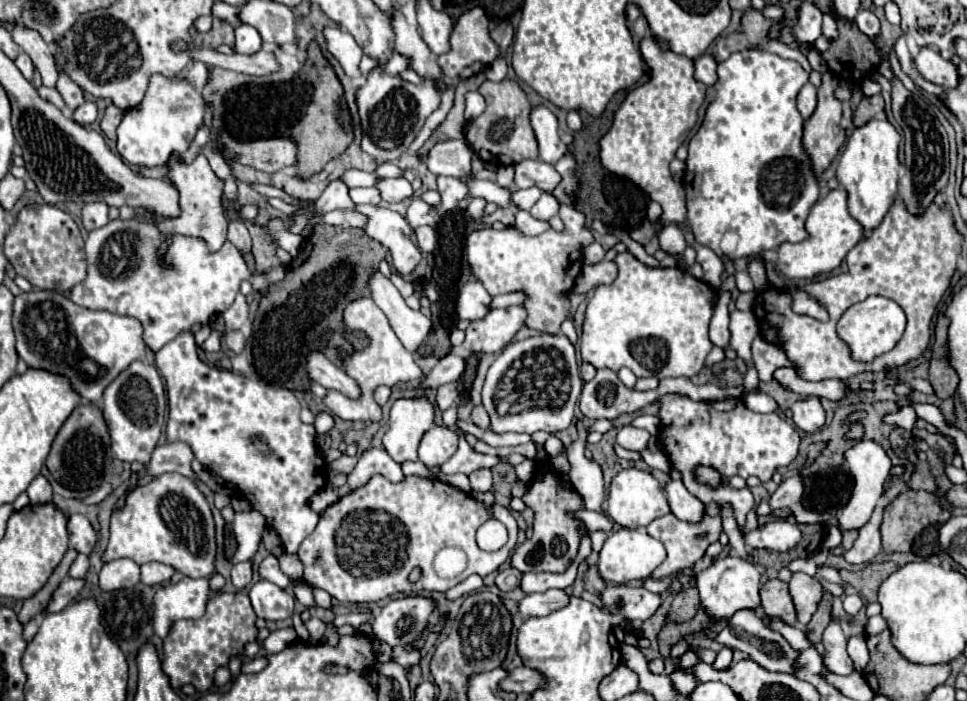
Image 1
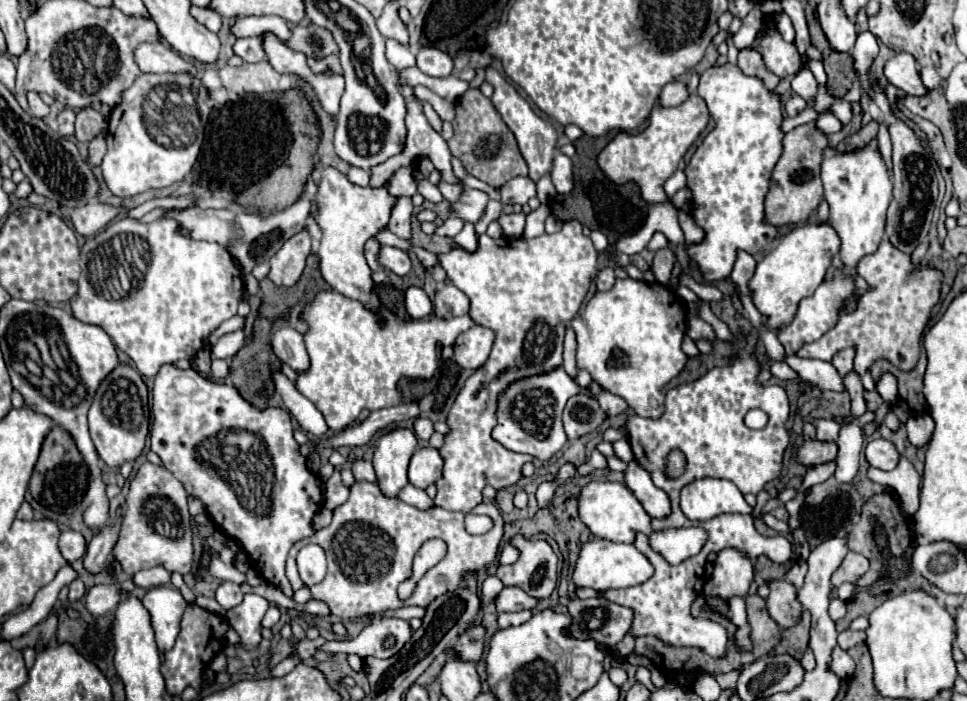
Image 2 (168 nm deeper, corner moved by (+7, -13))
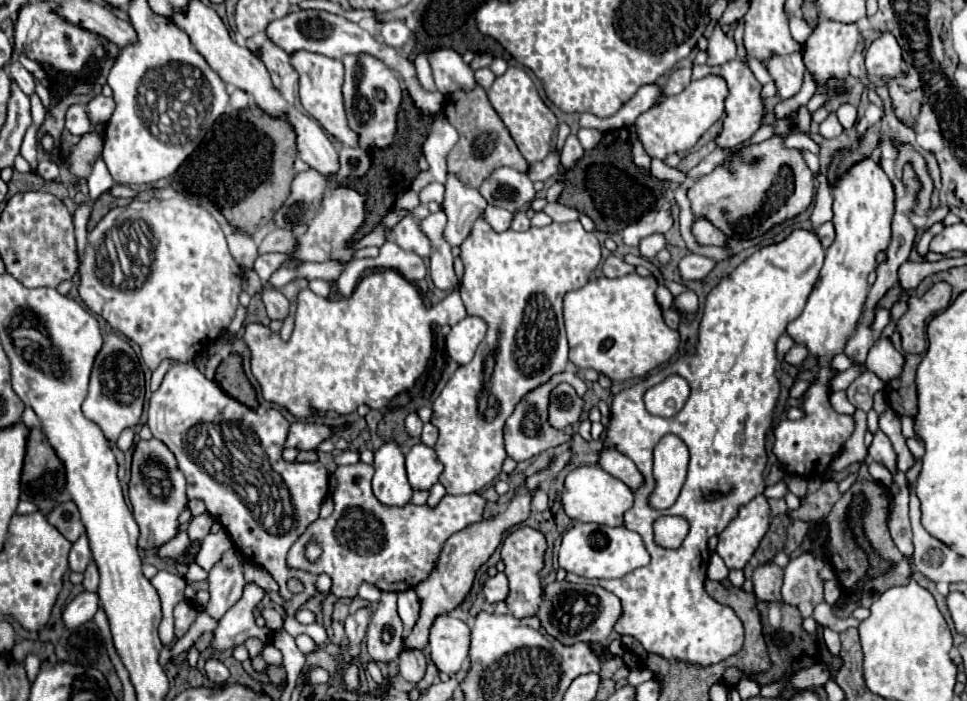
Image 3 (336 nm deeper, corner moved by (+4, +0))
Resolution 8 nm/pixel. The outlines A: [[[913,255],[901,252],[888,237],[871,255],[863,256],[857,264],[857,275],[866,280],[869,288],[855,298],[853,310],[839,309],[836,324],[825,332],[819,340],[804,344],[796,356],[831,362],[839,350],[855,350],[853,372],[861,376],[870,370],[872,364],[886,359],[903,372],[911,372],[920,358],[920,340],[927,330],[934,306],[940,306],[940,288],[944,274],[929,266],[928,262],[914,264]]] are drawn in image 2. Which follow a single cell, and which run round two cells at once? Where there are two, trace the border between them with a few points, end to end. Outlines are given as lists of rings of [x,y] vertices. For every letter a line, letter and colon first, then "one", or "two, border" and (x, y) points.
A: one

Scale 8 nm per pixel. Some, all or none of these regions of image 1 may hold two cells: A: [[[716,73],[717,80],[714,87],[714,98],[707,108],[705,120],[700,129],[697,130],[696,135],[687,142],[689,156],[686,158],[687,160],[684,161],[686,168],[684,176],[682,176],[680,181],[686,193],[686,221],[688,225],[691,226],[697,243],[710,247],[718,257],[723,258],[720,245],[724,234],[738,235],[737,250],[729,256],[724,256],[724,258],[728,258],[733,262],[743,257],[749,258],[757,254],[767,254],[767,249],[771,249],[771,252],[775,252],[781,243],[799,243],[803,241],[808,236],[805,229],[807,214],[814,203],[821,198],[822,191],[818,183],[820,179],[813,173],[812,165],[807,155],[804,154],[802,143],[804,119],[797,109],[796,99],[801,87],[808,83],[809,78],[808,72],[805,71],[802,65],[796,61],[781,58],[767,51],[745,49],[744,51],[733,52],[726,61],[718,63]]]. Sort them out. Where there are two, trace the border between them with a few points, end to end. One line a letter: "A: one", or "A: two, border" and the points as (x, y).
A: one

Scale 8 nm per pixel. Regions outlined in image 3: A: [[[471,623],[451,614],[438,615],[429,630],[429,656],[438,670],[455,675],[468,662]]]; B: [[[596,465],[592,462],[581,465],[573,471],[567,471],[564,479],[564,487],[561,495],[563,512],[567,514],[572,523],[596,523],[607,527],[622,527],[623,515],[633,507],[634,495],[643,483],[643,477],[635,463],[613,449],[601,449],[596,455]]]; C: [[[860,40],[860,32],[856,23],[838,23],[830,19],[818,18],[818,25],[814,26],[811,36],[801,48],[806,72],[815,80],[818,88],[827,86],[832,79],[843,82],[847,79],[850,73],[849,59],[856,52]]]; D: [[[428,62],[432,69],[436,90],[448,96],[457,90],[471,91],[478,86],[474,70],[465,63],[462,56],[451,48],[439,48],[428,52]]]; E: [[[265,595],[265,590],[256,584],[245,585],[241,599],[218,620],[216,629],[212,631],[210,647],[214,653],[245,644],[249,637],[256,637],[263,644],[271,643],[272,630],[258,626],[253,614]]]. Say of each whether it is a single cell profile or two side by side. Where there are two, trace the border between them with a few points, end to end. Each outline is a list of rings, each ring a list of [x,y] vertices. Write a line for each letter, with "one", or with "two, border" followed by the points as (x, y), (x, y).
A: one
B: two, border (598, 467), (619, 478), (634, 491)
C: one
D: one
E: one

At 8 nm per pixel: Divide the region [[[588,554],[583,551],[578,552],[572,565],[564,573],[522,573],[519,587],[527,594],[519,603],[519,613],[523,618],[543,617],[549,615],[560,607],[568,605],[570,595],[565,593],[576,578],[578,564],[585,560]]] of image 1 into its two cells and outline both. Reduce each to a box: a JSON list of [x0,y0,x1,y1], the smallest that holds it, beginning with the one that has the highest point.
[[519,551,588,593],[519,589,570,618]]

